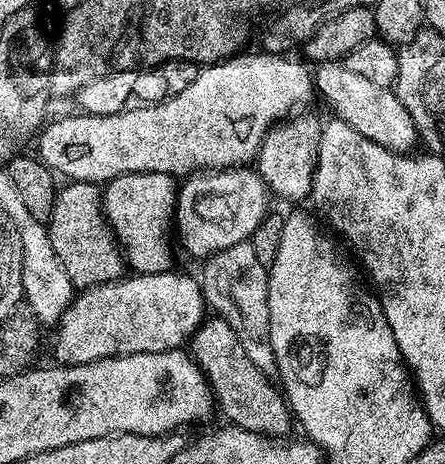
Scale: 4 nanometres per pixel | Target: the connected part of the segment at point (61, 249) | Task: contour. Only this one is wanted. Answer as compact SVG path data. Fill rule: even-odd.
M73 182L61 185L56 191L52 215L46 223L50 244L54 244L54 252L58 260L62 260L62 268L66 268L66 276L70 276L73 287L87 288L101 282L118 282L126 274L126 259L122 253L122 247L116 240L104 219L104 207L102 205L102 190L94 182Z

